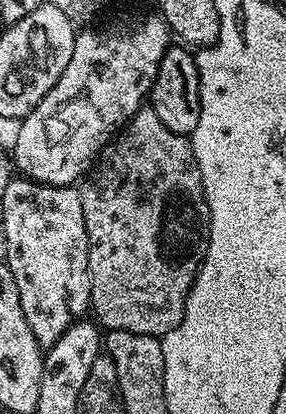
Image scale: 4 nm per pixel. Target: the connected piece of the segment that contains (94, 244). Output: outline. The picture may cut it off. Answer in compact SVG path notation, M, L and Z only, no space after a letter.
M150 107L138 109L125 122L123 128L107 142L107 146L103 148L95 164L91 166L79 189L79 198L81 199L81 211L85 215L89 271L91 272L91 309L94 320L104 330L133 331L137 335L149 335L162 339L169 331L173 331L173 327L181 323L187 296L193 287L195 276L199 274L199 268L205 259L205 251L209 243L209 207L205 203L205 195L201 187L201 171L195 162L190 140L169 131L169 127L165 127L165 123L157 119L157 111L153 111Z

